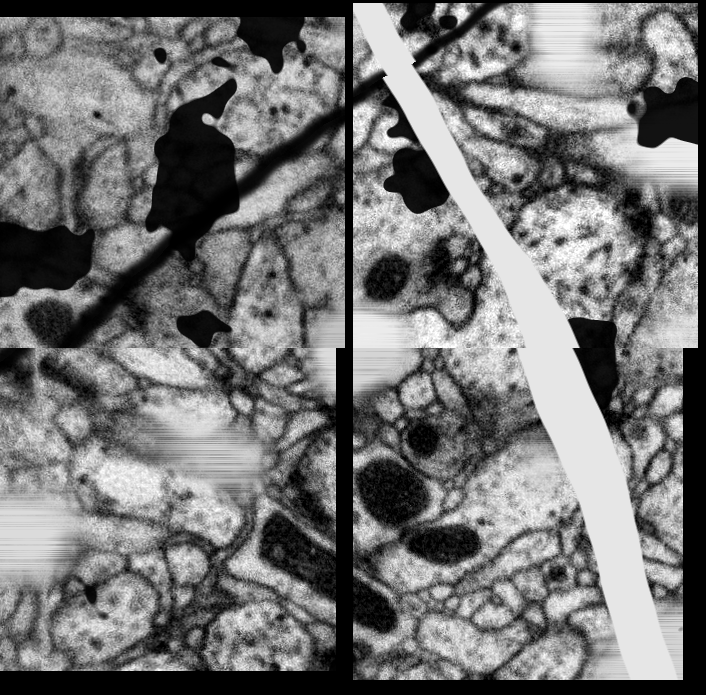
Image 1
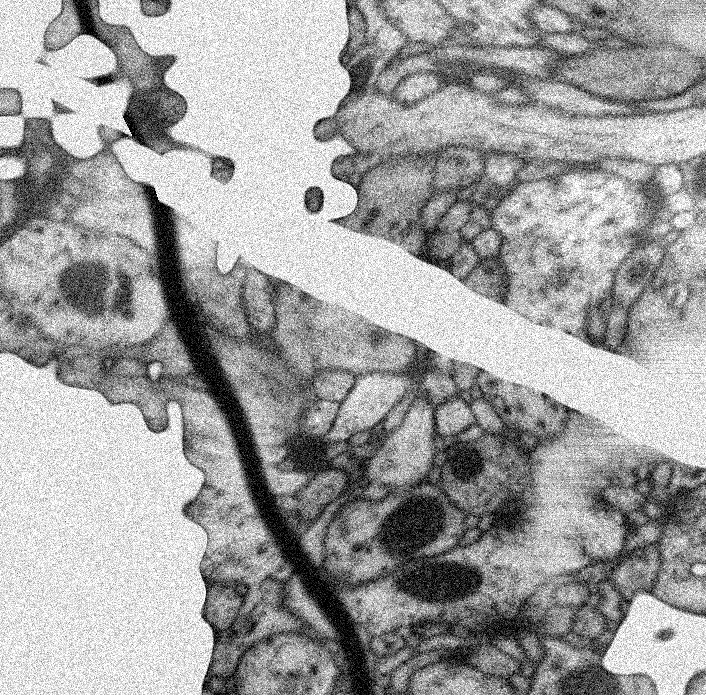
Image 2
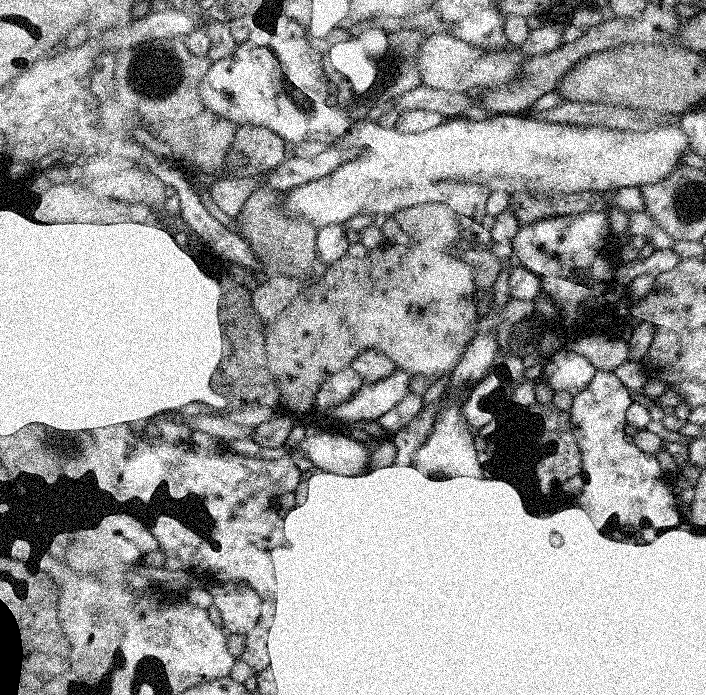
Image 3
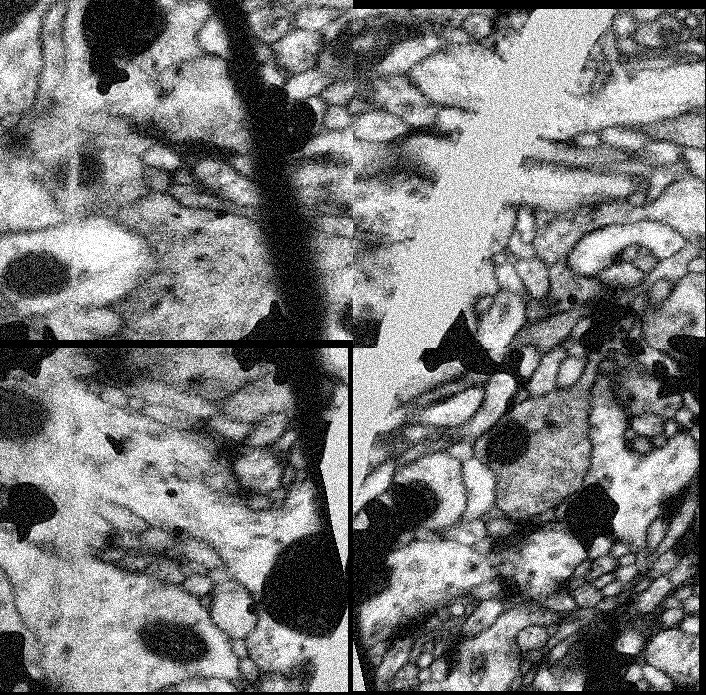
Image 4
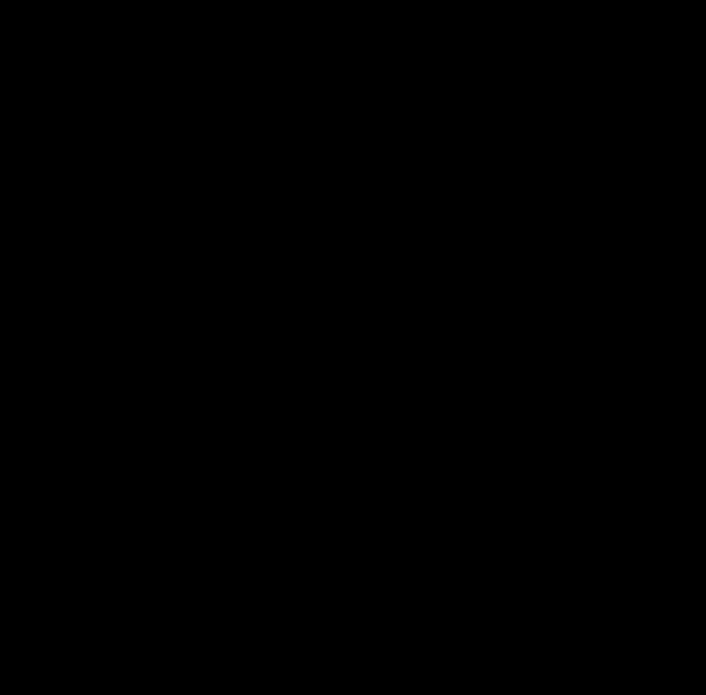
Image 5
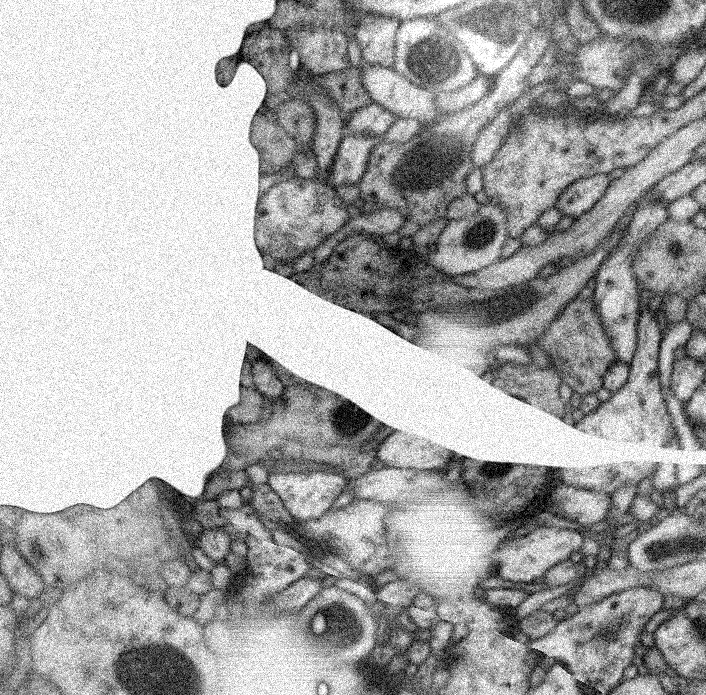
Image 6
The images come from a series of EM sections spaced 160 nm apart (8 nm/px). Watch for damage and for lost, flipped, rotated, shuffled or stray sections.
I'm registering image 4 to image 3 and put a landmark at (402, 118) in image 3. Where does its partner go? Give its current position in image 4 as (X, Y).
(365, 124)

